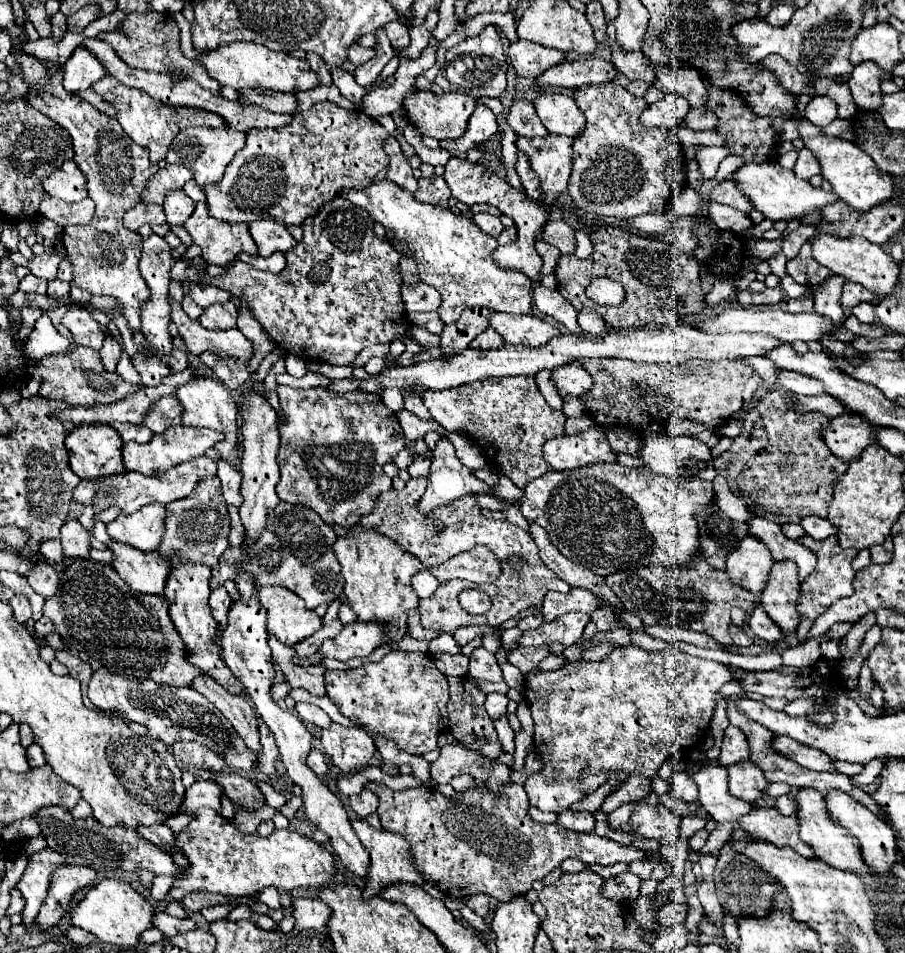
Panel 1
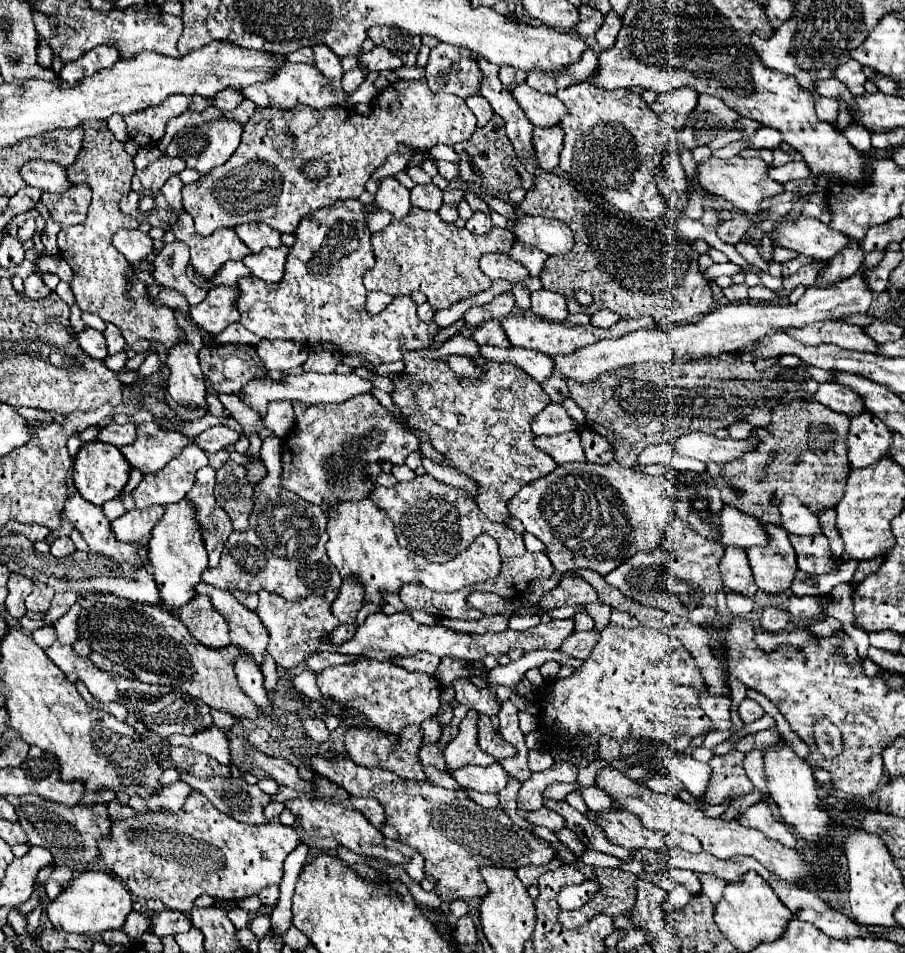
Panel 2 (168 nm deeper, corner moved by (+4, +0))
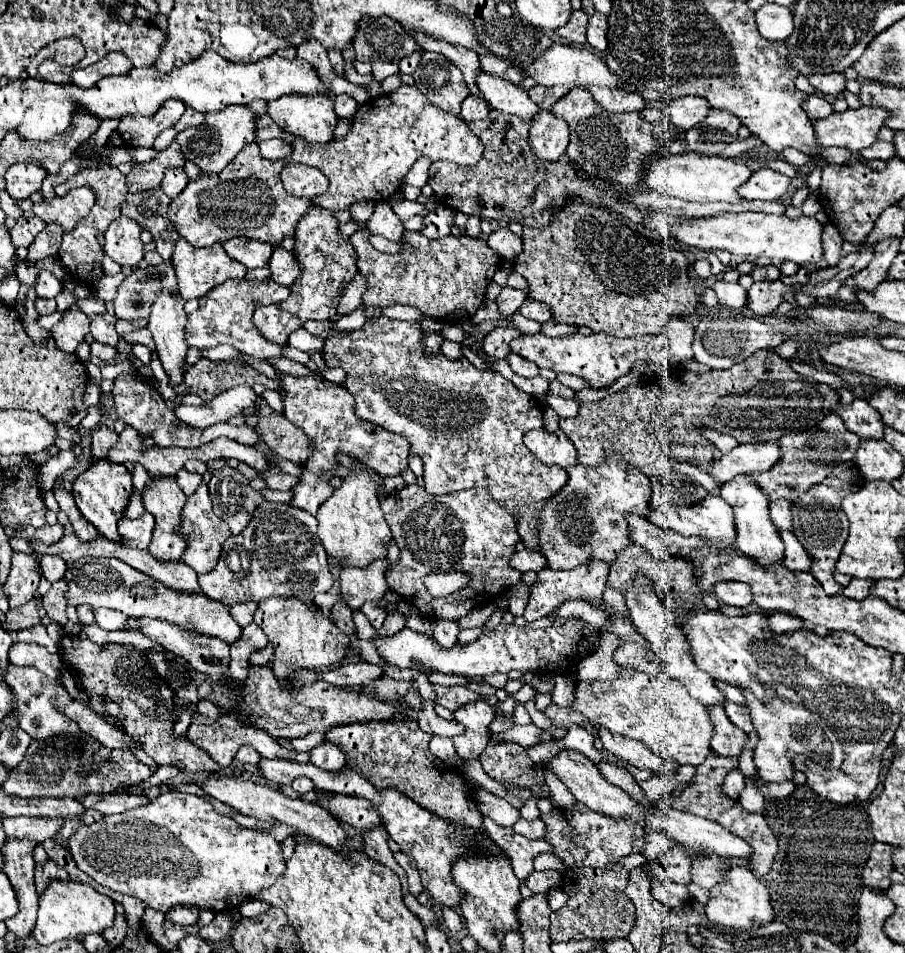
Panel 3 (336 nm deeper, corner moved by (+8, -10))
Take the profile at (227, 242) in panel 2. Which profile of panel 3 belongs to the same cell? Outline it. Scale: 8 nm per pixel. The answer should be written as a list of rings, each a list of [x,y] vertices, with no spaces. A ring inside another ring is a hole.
[[[180,238],[174,244],[172,266],[176,270],[178,286],[180,286],[180,296],[184,300],[202,298],[206,292],[210,292],[212,288],[220,286],[224,280],[228,280],[228,278],[244,278],[246,276],[246,266],[240,264],[240,262],[236,262],[236,260],[232,260],[224,252],[222,244],[214,244],[214,246],[208,246],[208,248],[196,248],[188,240],[184,240],[184,238]]]

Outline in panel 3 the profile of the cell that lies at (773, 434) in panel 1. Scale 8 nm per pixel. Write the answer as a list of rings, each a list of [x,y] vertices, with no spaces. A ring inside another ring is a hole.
[[[828,414],[822,422],[818,422],[812,430],[804,432],[786,432],[780,438],[780,460],[766,472],[752,472],[750,476],[758,484],[758,488],[768,496],[768,500],[780,500],[786,498],[792,504],[798,502],[798,496],[812,488],[814,484],[820,484],[832,468],[836,468],[844,458],[854,458],[854,452],[858,448],[860,436],[852,434],[838,416]]]

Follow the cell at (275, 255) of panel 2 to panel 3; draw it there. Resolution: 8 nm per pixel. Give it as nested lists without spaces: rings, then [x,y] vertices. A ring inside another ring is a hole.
[[[274,248],[274,254],[268,260],[266,268],[272,274],[270,278],[280,286],[290,286],[300,276],[300,268],[298,268],[298,262],[294,260],[294,252],[288,252],[282,248]]]

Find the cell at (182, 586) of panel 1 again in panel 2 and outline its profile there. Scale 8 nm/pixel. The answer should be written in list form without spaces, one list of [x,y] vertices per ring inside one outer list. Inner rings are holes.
[[[188,498],[164,506],[164,516],[154,526],[152,538],[148,542],[148,556],[154,568],[154,580],[158,584],[162,602],[172,610],[188,604],[196,594],[194,586],[200,582],[202,572],[208,568],[208,554],[202,542],[202,530],[198,526],[196,510]]]

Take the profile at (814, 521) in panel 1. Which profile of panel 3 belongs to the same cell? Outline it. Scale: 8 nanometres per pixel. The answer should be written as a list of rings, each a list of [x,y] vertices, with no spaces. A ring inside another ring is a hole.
[[[788,500],[770,502],[770,516],[772,516],[772,522],[776,524],[778,530],[792,530],[794,528],[794,524],[792,524],[792,508],[790,508]]]

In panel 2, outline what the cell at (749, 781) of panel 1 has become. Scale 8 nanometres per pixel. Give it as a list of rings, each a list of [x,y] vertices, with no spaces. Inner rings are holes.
[[[732,750],[728,754],[714,756],[708,762],[712,768],[712,778],[710,778],[710,786],[706,786],[706,802],[698,802],[700,806],[708,808],[720,804],[730,794],[736,798],[738,794],[748,794],[754,788],[742,768],[742,760],[744,754]]]

